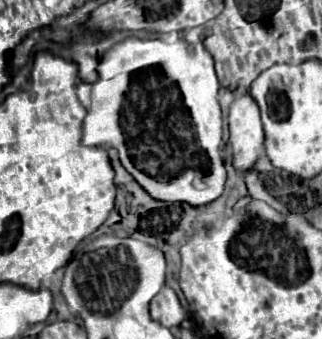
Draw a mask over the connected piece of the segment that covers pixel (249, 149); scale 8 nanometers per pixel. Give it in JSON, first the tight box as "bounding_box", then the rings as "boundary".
{"bounding_box":[230,93,264,171],"boundary":[[[250,93],[240,95],[230,105],[230,149],[234,153],[234,165],[240,171],[254,165],[254,159],[264,151],[264,131],[260,121],[258,103]]]}

